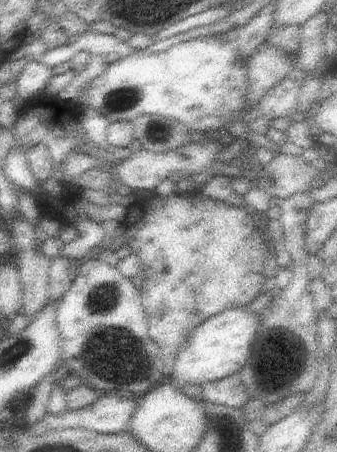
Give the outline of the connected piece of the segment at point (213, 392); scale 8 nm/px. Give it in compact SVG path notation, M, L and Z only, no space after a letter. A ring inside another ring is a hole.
M237 374L214 382L204 383L200 388L204 400L225 407L242 409L249 399Z

